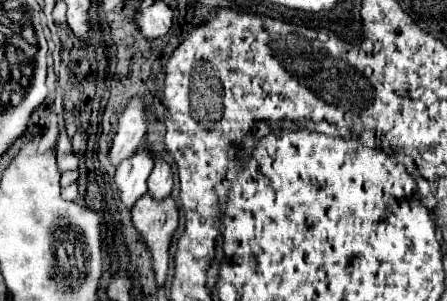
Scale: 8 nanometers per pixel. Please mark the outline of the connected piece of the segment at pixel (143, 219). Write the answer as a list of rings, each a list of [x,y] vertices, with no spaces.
[[[150,193],[142,195],[142,199],[138,199],[138,203],[134,203],[132,207],[132,219],[146,245],[150,247],[156,281],[158,285],[162,285],[168,271],[170,241],[178,227],[176,201],[172,197],[158,201]]]

